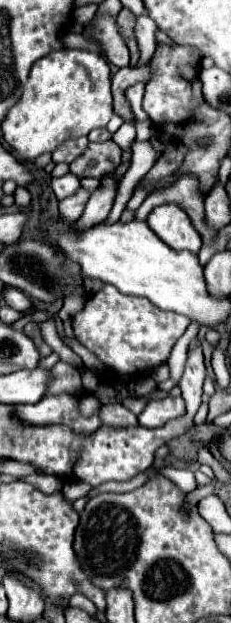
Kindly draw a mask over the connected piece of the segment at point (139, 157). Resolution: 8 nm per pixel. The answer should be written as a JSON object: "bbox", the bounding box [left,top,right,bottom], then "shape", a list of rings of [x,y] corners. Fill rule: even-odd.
{"bbox":[108,141,156,223],"shape":[[[136,141],[132,149],[134,149],[134,155],[132,155],[132,161],[130,161],[128,171],[124,173],[124,177],[122,177],[122,181],[120,181],[120,191],[118,191],[116,203],[114,203],[112,211],[110,211],[108,223],[114,223],[114,221],[120,219],[122,211],[126,209],[128,199],[132,197],[132,191],[130,191],[130,189],[134,189],[134,185],[150,171],[150,167],[152,167],[154,161],[156,161],[156,151],[154,151],[152,143],[148,143],[148,141],[146,141],[146,143],[138,143],[138,141]]]}

